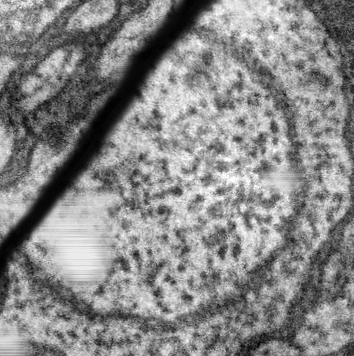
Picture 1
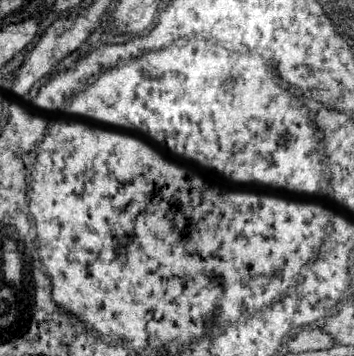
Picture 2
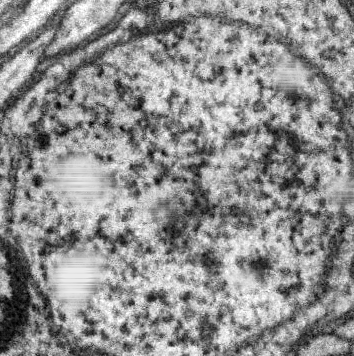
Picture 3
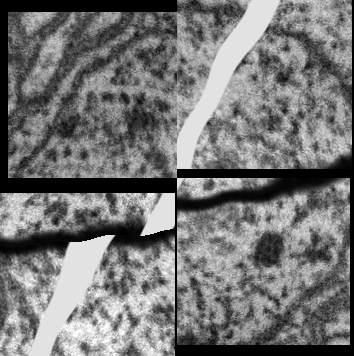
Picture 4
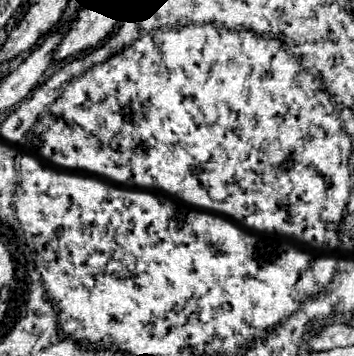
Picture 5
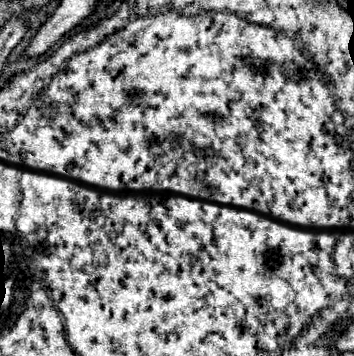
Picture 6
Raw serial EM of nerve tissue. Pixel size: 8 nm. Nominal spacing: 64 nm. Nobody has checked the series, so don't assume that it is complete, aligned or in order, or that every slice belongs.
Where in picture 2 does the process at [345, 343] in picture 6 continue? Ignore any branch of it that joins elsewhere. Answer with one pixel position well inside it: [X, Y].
[309, 340]

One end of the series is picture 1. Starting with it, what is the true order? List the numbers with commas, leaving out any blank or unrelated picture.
1, 2, 3, 5, 4, 6

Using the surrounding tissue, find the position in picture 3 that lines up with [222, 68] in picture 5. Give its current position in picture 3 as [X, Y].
[228, 55]

